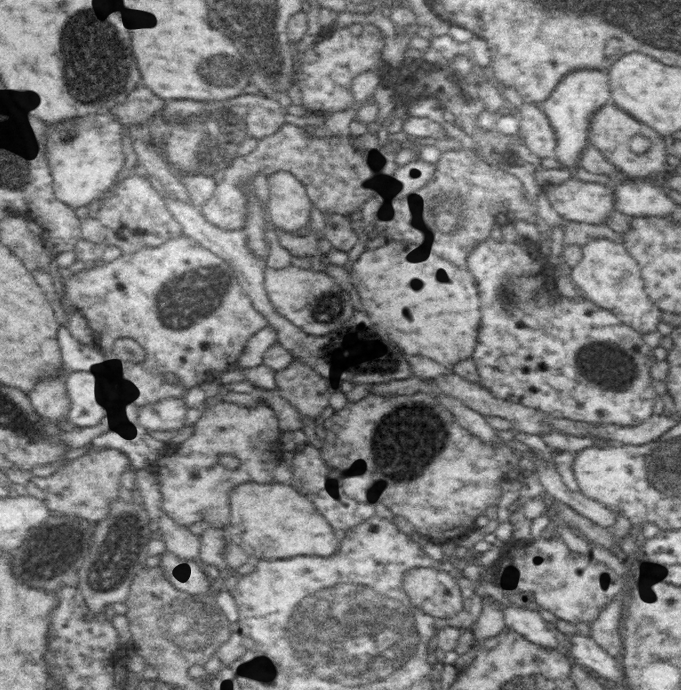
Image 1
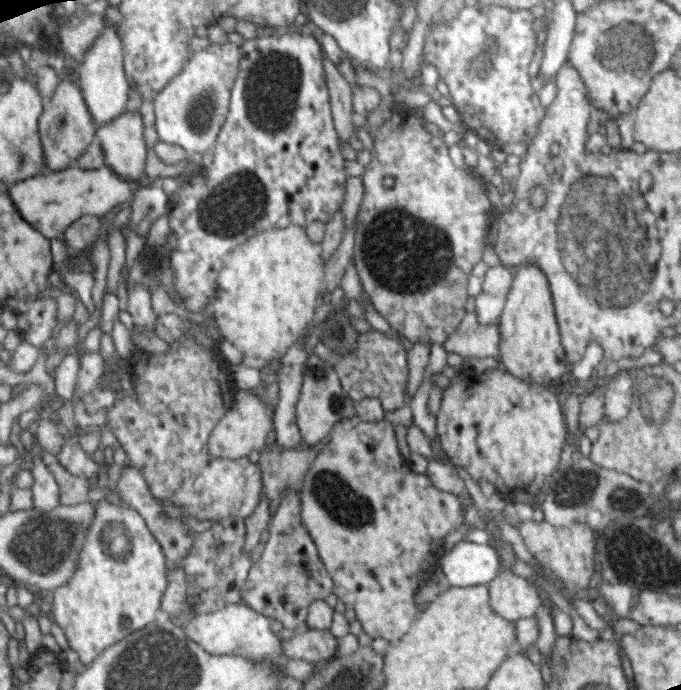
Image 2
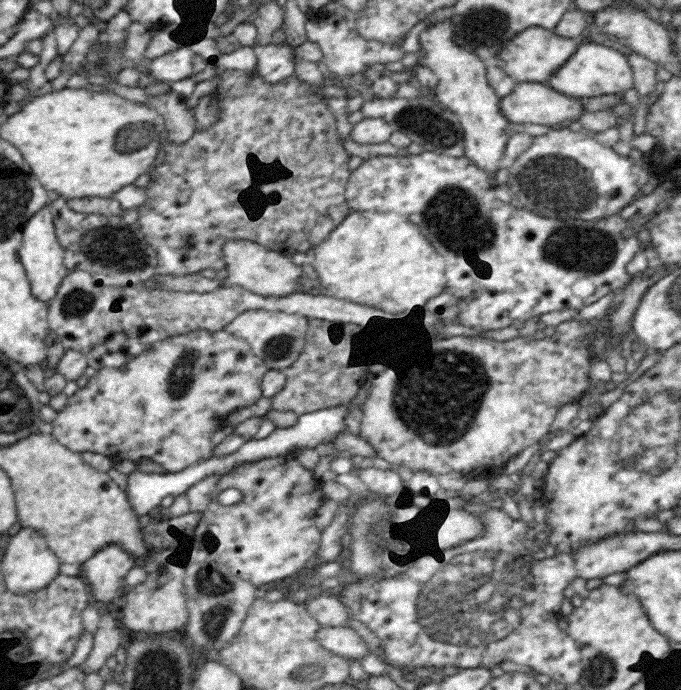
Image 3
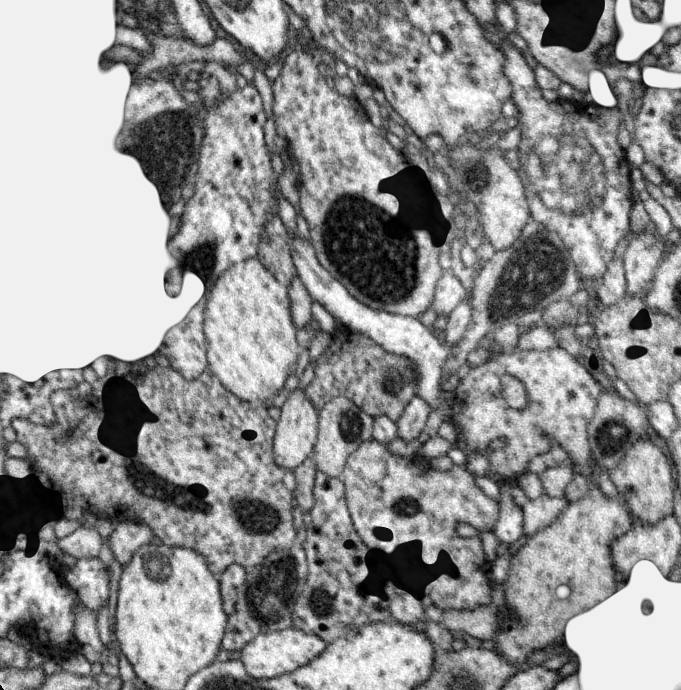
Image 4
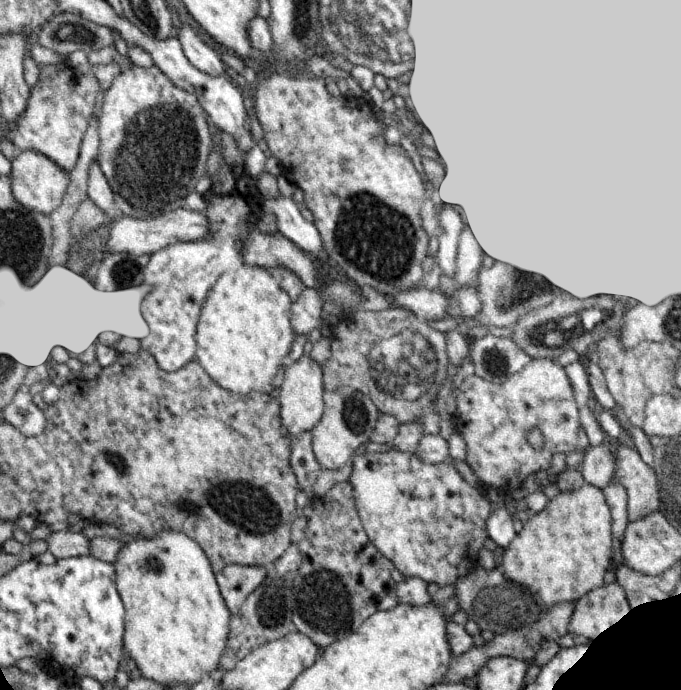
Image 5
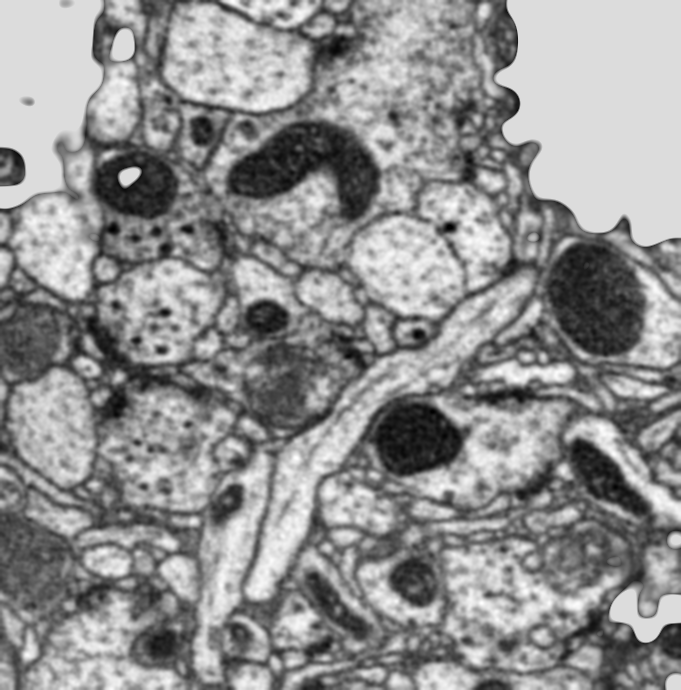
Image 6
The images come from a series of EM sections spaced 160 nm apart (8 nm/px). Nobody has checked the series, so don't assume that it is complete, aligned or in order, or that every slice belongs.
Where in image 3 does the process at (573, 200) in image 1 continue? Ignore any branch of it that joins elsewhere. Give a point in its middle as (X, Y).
(538, 103)

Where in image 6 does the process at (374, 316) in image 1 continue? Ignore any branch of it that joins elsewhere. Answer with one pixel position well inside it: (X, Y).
(406, 265)

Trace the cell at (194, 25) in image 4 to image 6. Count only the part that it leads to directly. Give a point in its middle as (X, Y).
(624, 387)

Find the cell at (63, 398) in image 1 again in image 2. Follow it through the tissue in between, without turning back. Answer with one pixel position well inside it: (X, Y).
(513, 596)

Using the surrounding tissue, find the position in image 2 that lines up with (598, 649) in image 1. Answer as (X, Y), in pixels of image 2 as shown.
(542, 1)

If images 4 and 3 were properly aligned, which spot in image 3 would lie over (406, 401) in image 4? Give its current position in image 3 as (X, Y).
(285, 410)

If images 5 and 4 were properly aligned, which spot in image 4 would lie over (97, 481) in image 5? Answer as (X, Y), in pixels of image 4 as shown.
(108, 478)

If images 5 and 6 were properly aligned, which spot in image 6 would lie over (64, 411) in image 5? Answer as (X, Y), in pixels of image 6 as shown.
(444, 80)

